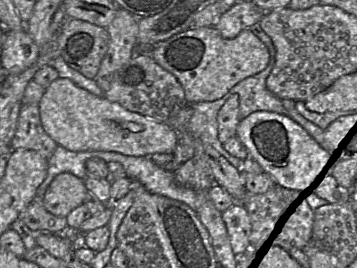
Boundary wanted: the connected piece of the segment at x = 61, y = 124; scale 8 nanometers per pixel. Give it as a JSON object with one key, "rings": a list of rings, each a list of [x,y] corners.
{"rings":[[[59,77],[45,88],[38,108],[45,132],[58,146],[70,151],[112,151],[127,156],[150,157],[155,153],[172,154],[177,145],[178,130],[168,122],[129,111],[67,78]]]}

